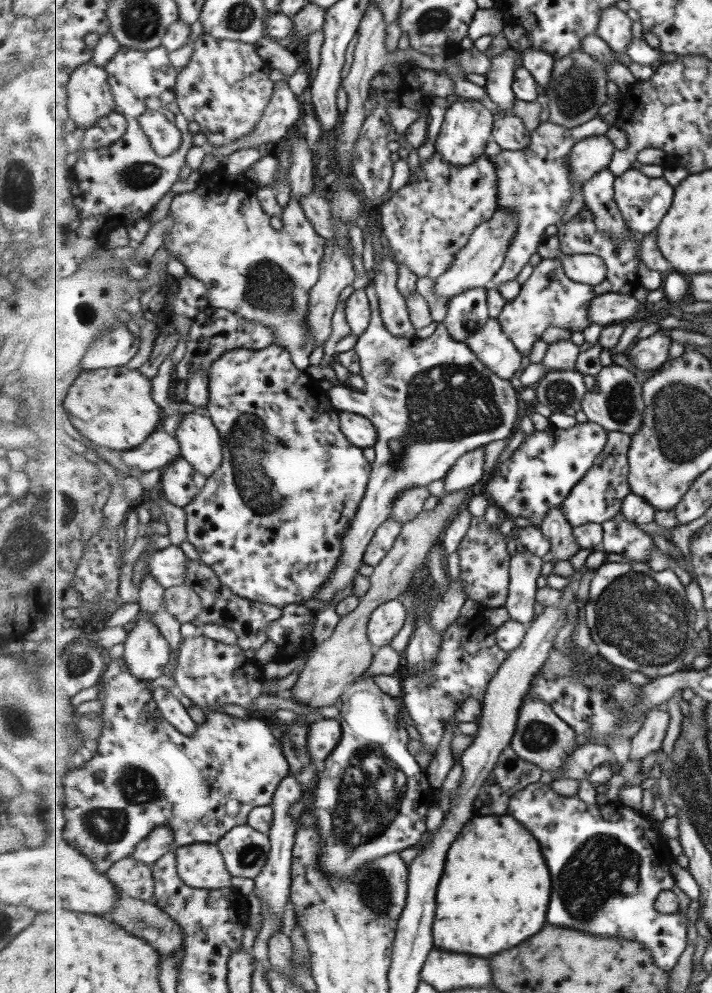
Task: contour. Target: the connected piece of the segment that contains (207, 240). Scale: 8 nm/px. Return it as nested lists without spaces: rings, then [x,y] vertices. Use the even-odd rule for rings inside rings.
[[[219,165],[204,176],[195,190],[177,193],[167,212],[174,218],[174,224],[166,232],[163,245],[168,248],[170,258],[179,258],[192,276],[207,285],[210,307],[226,308],[245,320],[259,321],[270,326],[274,330],[277,344],[291,353],[296,367],[309,368],[314,340],[306,326],[306,318],[310,307],[310,292],[320,282],[327,240],[317,232],[299,200],[290,200],[284,210],[284,226],[275,230],[271,226],[271,217],[263,211],[255,196],[255,189],[239,188],[242,184],[250,186],[250,179],[245,174],[232,175]]]

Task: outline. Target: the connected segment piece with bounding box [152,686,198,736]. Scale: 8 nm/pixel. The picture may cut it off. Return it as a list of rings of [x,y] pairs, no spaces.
[[[161,686],[161,688],[155,689],[152,693],[163,716],[173,724],[177,730],[189,736],[196,735],[198,724],[188,713],[188,708],[185,708],[185,706],[179,702],[179,693],[176,690],[163,688],[163,686]]]

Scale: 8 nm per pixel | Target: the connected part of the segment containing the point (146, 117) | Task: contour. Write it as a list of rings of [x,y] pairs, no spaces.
[[[160,110],[147,112],[139,119],[157,154],[164,157],[175,154],[175,150],[181,146],[181,132],[174,122],[169,122]]]

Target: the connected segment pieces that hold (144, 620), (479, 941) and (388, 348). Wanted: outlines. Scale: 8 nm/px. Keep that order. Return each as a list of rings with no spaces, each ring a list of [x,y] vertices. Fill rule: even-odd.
[[[141,611],[123,643],[123,658],[128,664],[128,671],[145,682],[157,680],[170,661],[172,650],[169,641],[158,624],[151,622],[149,615]]]
[[[509,814],[477,816],[465,826],[465,832],[461,832],[449,850],[449,864],[445,866],[445,876],[437,894],[437,920],[433,928],[435,946],[441,950],[475,956],[495,956],[509,950],[543,930],[551,892],[551,872],[537,838]]]
[[[374,281],[365,283],[365,289],[372,308],[372,319],[368,329],[357,338],[354,349],[360,356],[361,376],[365,386],[363,391],[350,386],[334,386],[329,390],[330,398],[341,411],[356,413],[369,418],[377,430],[376,458],[372,463],[372,474],[368,490],[361,501],[353,525],[343,537],[344,554],[340,556],[338,567],[332,578],[320,590],[316,602],[333,602],[335,594],[347,588],[363,566],[364,554],[376,531],[390,518],[398,496],[414,486],[426,487],[441,480],[467,452],[484,448],[485,444],[509,439],[519,426],[519,397],[511,380],[500,377],[488,365],[483,364],[465,341],[454,339],[444,323],[438,323],[434,333],[426,339],[414,339],[407,346],[407,337],[389,332],[379,304]]]

